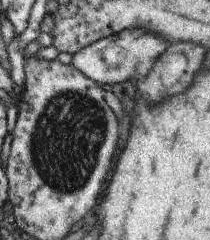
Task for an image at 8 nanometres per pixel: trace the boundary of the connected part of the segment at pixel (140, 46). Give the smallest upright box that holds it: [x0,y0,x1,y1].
[70,30,168,84]

